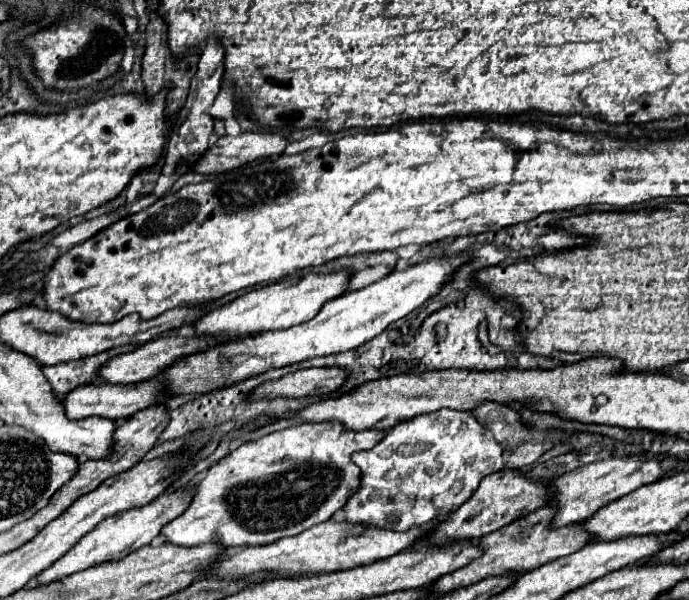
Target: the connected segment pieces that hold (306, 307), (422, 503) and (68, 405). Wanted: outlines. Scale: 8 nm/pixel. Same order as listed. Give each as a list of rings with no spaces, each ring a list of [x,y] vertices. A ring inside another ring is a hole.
[[[330,272],[330,274],[304,274],[292,280],[262,286],[258,290],[246,292],[244,296],[234,298],[232,302],[204,314],[192,326],[194,336],[218,334],[212,338],[238,338],[238,336],[260,334],[266,330],[280,330],[280,328],[296,326],[300,322],[306,322],[308,318],[314,318],[320,312],[320,306],[324,306],[328,300],[344,294],[348,280],[350,280],[350,274]]]
[[[444,408],[432,414],[422,414],[420,418],[400,420],[374,448],[352,454],[352,460],[360,466],[362,476],[360,486],[344,504],[346,522],[394,532],[406,532],[412,526],[428,530],[428,526],[432,526],[438,518],[444,518],[456,510],[456,506],[462,506],[474,494],[484,476],[504,468],[502,452],[500,444],[492,442],[492,438],[484,434],[484,426],[480,426],[470,412]]]
[[[146,380],[146,382],[138,382],[138,384],[126,384],[126,386],[114,386],[114,384],[84,384],[78,386],[76,390],[68,392],[60,402],[66,408],[66,416],[70,420],[80,420],[80,418],[88,418],[88,416],[102,416],[102,418],[130,418],[132,414],[136,414],[138,410],[150,406],[150,404],[158,404],[158,402],[166,402],[166,398],[158,398],[156,400],[156,382]]]

